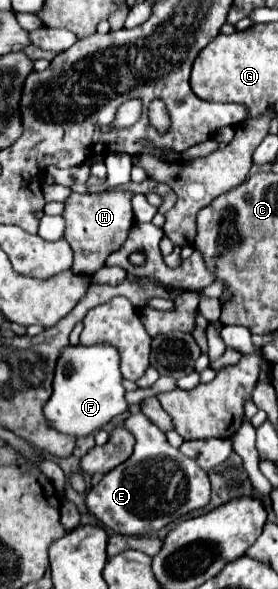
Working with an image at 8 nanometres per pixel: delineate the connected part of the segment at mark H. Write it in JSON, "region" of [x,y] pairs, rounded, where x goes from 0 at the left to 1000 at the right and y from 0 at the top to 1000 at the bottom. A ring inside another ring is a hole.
{"region":[[[367,324],[345,331],[288,331],[259,328],[230,345],[230,375],[237,392],[230,406],[252,413],[266,426],[266,447],[252,453],[273,467],[338,467],[374,453],[374,443],[396,430],[432,423],[446,406],[460,402],[468,385],[482,382],[482,362],[468,348],[475,328],[460,324]]]}

